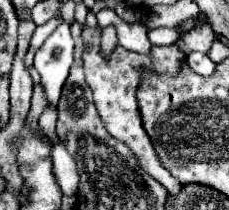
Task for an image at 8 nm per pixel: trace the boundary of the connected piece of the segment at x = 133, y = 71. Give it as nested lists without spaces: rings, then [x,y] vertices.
[[[85,26],[83,32],[83,70],[85,70],[85,82],[89,84],[89,88],[93,90],[93,98],[95,98],[95,106],[99,110],[101,120],[105,122],[105,128],[109,134],[113,134],[113,138],[125,142],[139,166],[157,182],[161,182],[169,194],[179,194],[181,184],[177,178],[171,178],[171,174],[167,174],[167,170],[163,170],[163,166],[159,166],[159,158],[155,158],[155,150],[151,146],[151,140],[141,124],[141,112],[139,112],[139,104],[137,104],[137,88],[141,84],[141,72],[143,70],[151,70],[155,74],[165,74],[165,76],[175,76],[181,70],[181,64],[185,62],[185,54],[173,44],[173,46],[151,46],[149,54],[137,54],[137,52],[129,52],[123,46],[115,46],[115,50],[109,56],[101,54],[101,28],[89,28]]]

